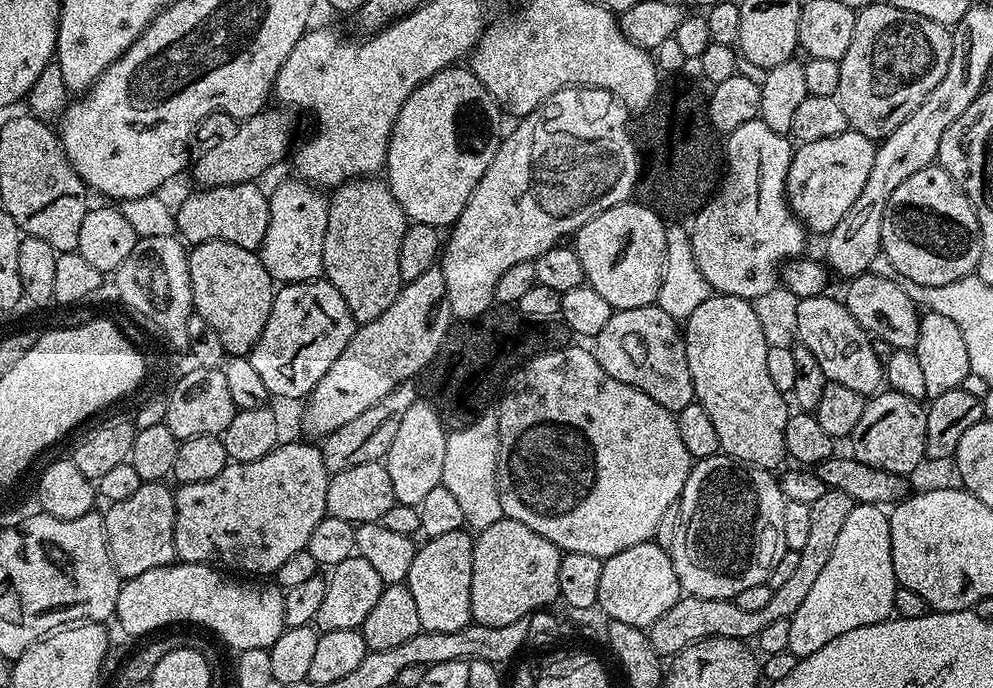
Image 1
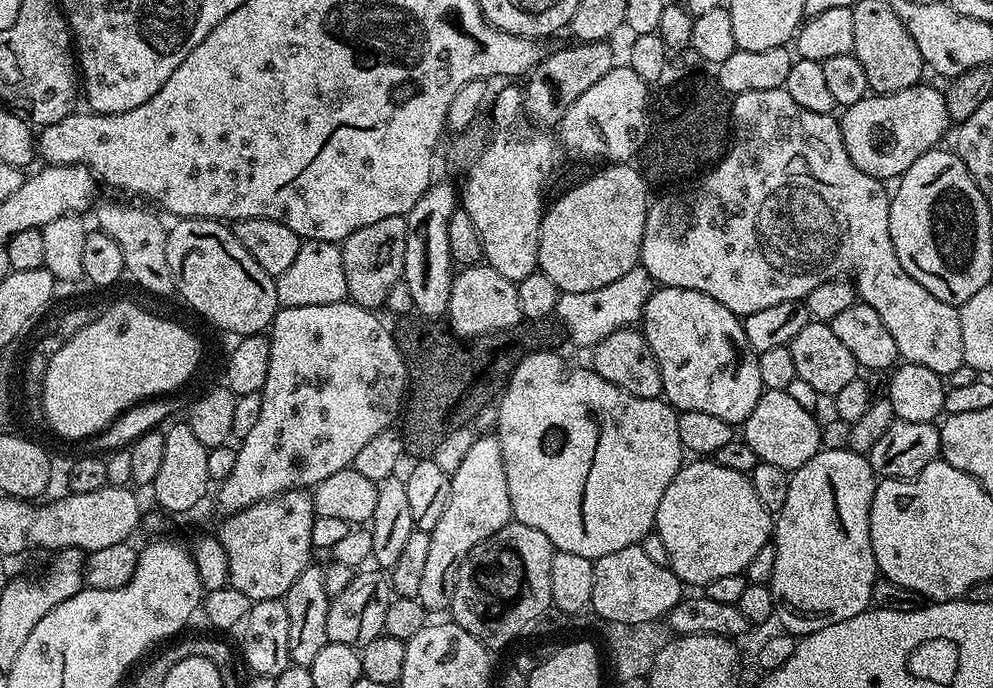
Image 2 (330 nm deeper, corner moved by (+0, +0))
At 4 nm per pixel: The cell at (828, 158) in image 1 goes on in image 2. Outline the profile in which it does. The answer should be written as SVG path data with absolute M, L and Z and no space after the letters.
M928 82L910 86L906 90L869 94L862 97L854 106L843 109L839 117L842 142L850 162L866 174L881 182L903 176L908 167L922 154L937 147L950 127L944 92L931 88Z

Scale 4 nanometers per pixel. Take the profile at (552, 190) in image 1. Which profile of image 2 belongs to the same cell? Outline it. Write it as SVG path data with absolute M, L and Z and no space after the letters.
M614 66L606 74L606 78L598 78L586 94L582 94L565 110L564 117L558 125L558 140L565 149L568 148L576 156L585 156L592 160L597 156L600 162L628 162L643 149L648 139L648 122L650 119L650 88L634 70L627 66Z

